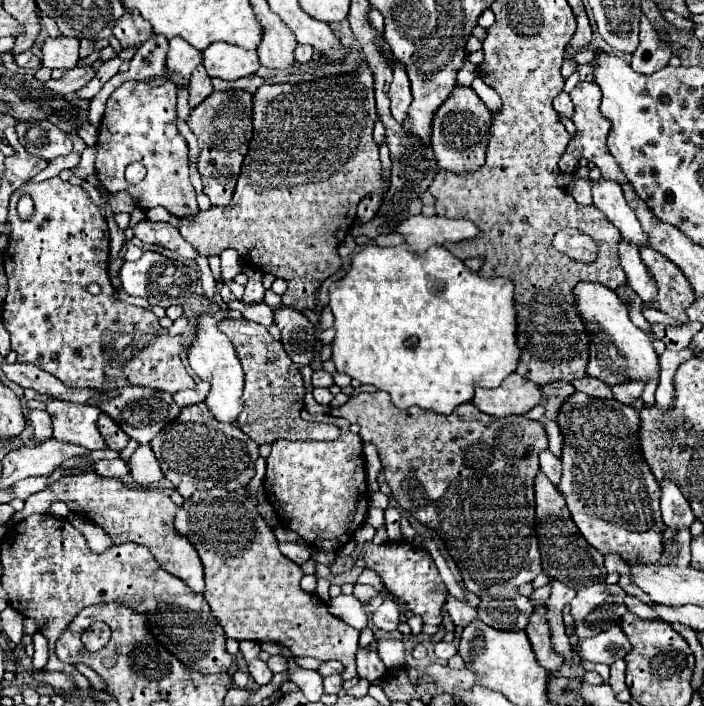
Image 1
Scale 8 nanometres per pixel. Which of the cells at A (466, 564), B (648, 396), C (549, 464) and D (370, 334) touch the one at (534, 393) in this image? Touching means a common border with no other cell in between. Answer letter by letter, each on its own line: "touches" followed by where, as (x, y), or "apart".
A: touches (494, 415)
B: apart
C: apart
D: touches (492, 387)

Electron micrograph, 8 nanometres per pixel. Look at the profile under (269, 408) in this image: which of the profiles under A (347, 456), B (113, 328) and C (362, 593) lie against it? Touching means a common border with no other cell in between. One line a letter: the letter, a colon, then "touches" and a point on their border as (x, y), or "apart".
A: touches (314, 439)
B: apart
C: apart

